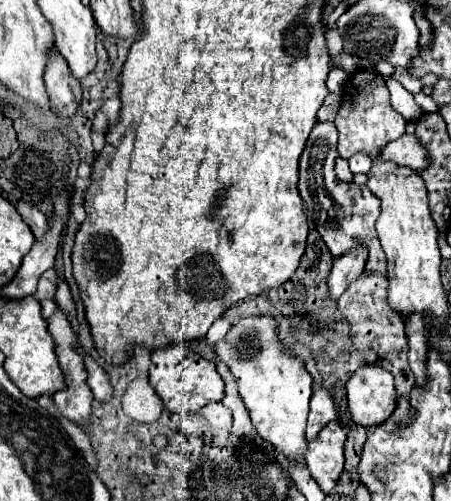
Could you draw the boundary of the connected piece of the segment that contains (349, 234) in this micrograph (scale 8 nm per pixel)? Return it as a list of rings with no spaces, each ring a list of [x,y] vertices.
[[[319,121],[307,137],[305,151],[299,159],[299,193],[305,215],[313,215],[315,229],[323,233],[323,241],[333,257],[341,257],[353,247],[365,247],[369,251],[365,271],[383,275],[387,273],[387,259],[375,231],[375,223],[381,213],[381,201],[367,189],[367,185],[339,181],[333,171],[333,159],[337,159],[337,129],[333,123]]]

